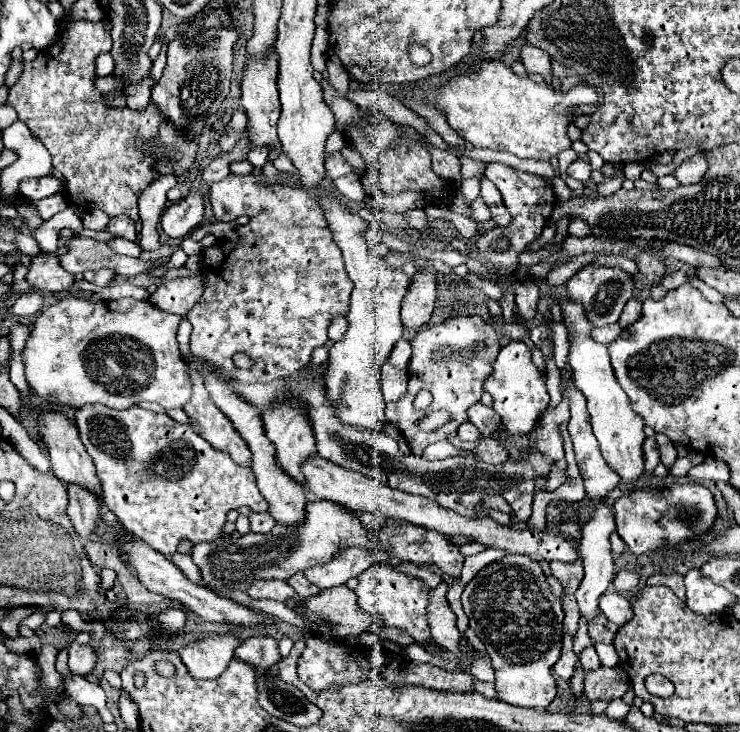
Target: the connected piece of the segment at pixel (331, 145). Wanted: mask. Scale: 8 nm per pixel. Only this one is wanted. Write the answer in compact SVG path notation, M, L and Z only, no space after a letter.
M334 131L330 137L328 137L328 143L326 143L326 153L332 153L332 151L340 151L342 147L346 145L346 139L340 131Z

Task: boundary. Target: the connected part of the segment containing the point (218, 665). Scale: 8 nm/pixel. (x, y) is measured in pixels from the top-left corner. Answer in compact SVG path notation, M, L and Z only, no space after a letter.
M234 633L228 635L210 635L196 643L190 643L182 651L182 661L190 669L190 675L196 679L216 679L234 657L234 649L240 645L240 637Z

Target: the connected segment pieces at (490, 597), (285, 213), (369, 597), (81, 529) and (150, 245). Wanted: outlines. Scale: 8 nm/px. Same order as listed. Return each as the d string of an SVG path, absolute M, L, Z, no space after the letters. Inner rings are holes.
M506 555L484 567L462 593L464 613L478 639L486 645L496 673L498 699L516 707L546 709L556 697L552 665L562 649L562 601L552 595L538 561L526 555Z
M228 175L224 181L212 183L210 185L210 205L214 211L216 221L224 221L224 223L232 223L234 219L238 219L240 215L250 215L250 223L248 225L236 225L236 239L220 239L216 241L216 245L208 247L202 251L202 281L204 281L204 293L198 299L198 305L188 313L188 321L192 323L192 335L190 335L190 349L194 351L194 355L202 357L208 363L214 363L216 367L220 367L220 371L224 371L228 377L234 377L242 383L270 383L274 379L286 379L286 375L294 375L296 371L300 371L302 367L306 367L310 363L310 355L316 347L326 345L328 343L328 325L334 317L338 315L346 315L348 311L348 303L350 303L350 293L354 289L354 285L350 283L344 263L342 263L342 253L338 251L338 245L332 239L332 233L326 225L324 215L318 215L318 201L314 197L310 197L310 193L300 187L300 185L284 185L284 183L262 183L258 181L258 177L248 175L248 177L240 177L240 175ZM242 351L252 359L252 367L248 371L242 371L234 365L232 357Z
M380 565L380 567L370 567L360 577L360 583L354 591L358 595L358 605L366 613L378 613L384 619L386 627L406 629L418 643L432 641L430 627L426 621L426 605L428 605L430 587L424 581L412 575L404 575L396 571L392 565Z
M68 483L68 497L68 517L72 519L76 533L82 539L88 539L94 533L100 513L104 509L102 499L98 499L98 495L94 495L92 491L78 487L76 483Z
M164 175L160 179L156 179L150 187L146 187L140 195L140 221L142 221L142 243L140 247L144 251L154 251L160 247L158 243L158 221L160 221L160 215L166 207L166 193L168 189L176 187L176 179L174 175Z

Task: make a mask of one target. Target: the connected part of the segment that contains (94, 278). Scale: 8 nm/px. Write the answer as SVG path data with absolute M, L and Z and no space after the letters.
M102 269L102 271L88 271L84 273L84 279L98 285L98 287L104 287L108 285L110 281L114 281L114 273L110 269Z

